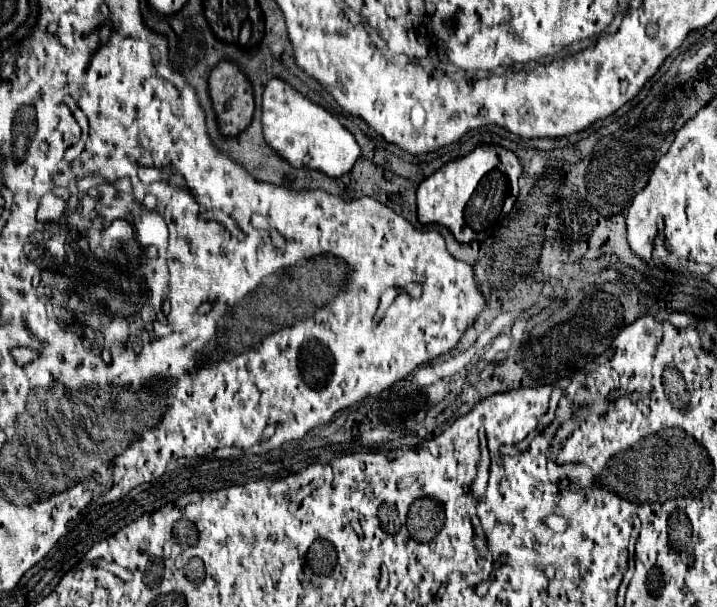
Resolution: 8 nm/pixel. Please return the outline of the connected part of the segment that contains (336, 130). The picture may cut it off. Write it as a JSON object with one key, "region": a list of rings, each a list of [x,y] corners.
{"region":[[[271,79],[263,91],[261,125],[265,143],[293,167],[307,167],[329,177],[343,177],[359,159],[355,137],[323,107],[307,101],[281,79]]]}

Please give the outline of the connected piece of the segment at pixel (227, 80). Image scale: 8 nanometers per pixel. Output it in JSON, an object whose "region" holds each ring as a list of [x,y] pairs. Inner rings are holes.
{"region":[[[221,61],[209,73],[209,95],[221,135],[239,135],[253,117],[255,101],[251,83],[235,63]]]}

